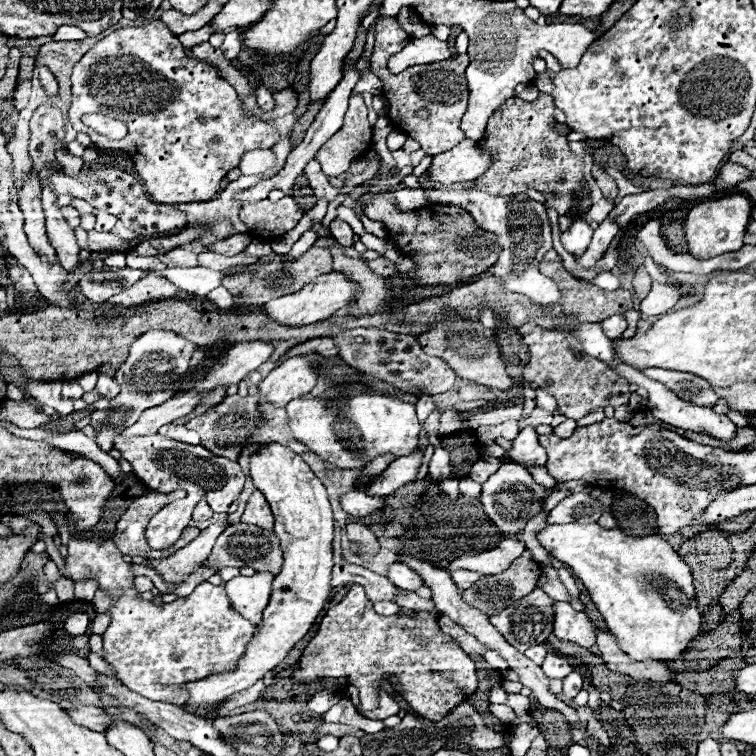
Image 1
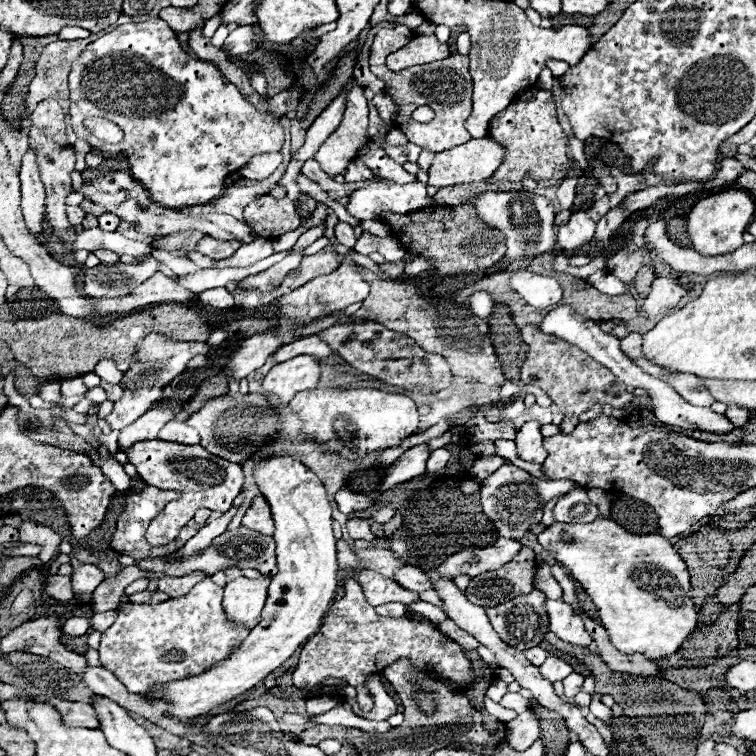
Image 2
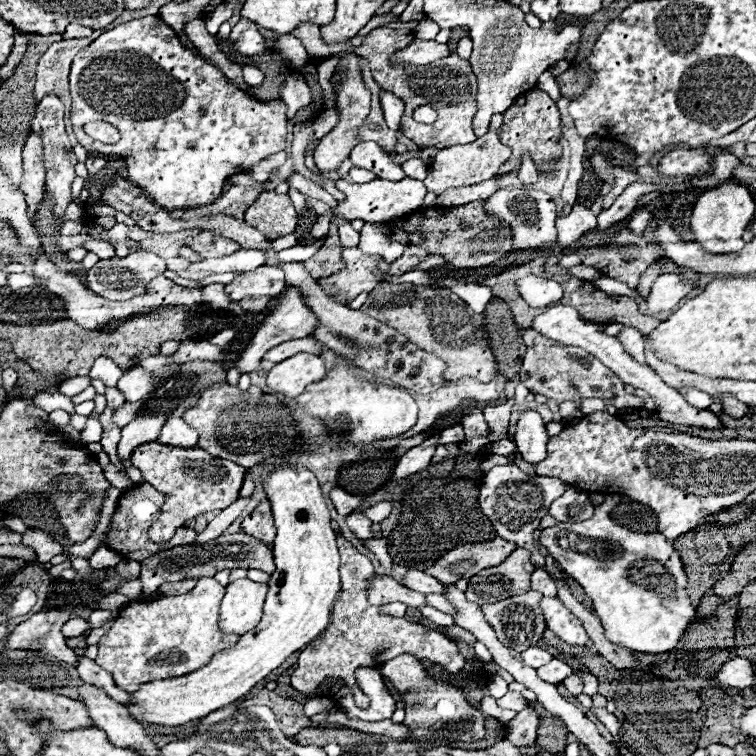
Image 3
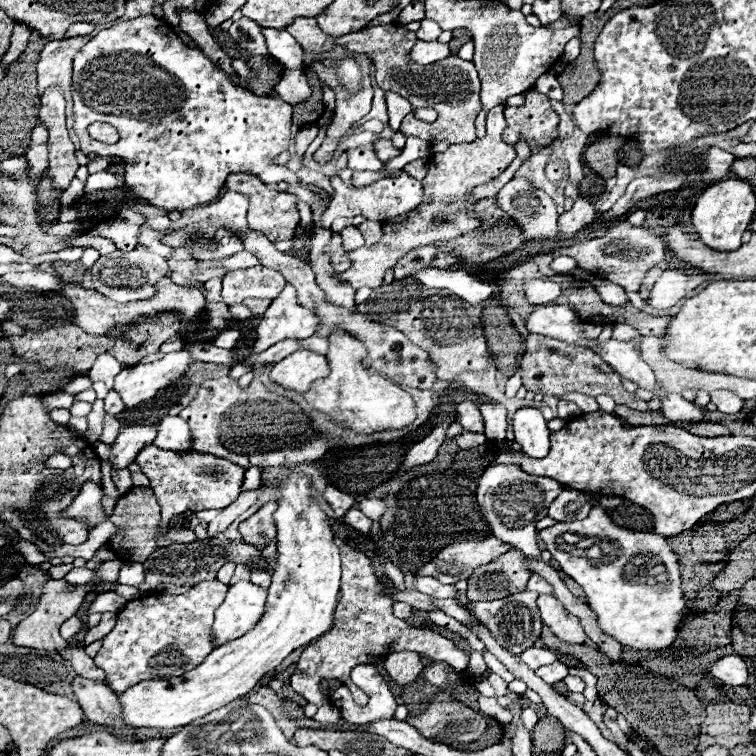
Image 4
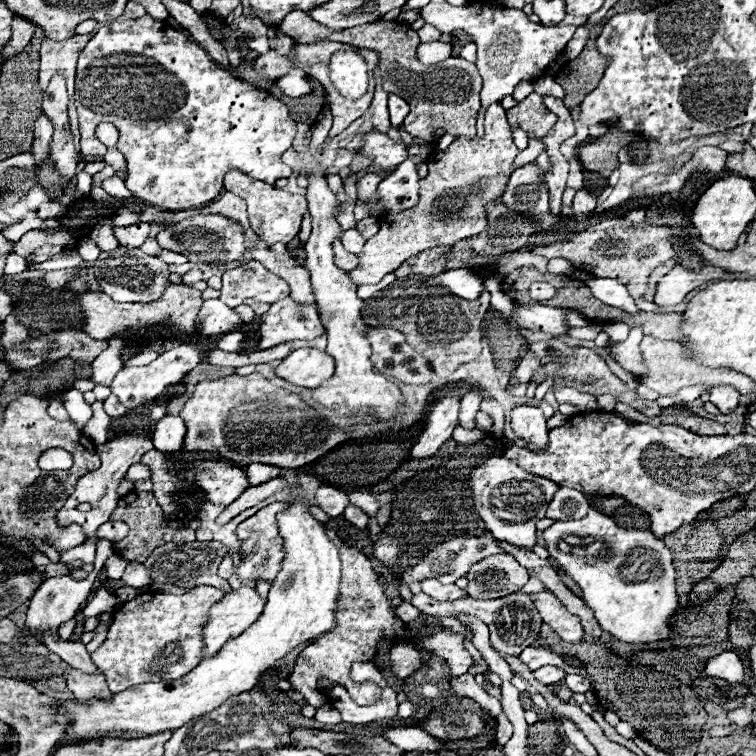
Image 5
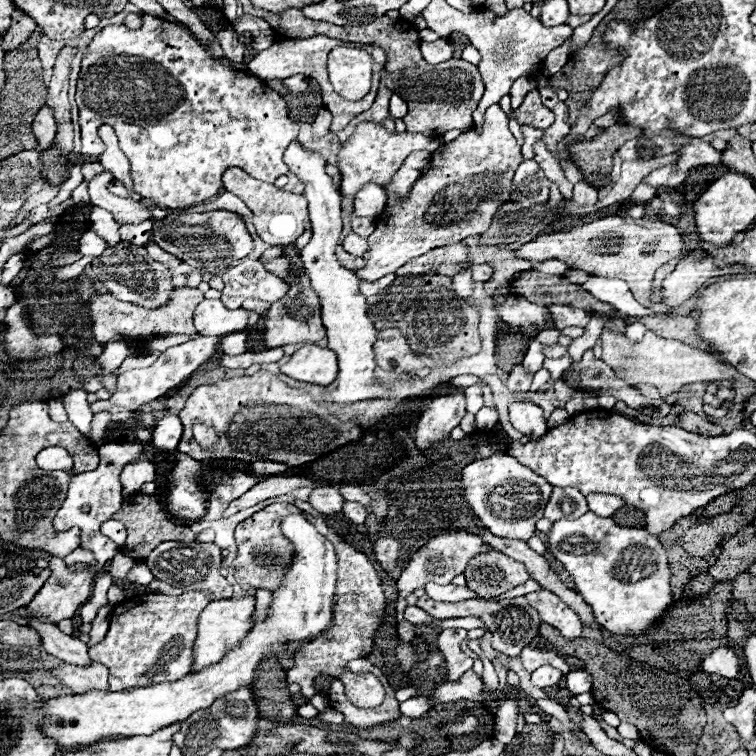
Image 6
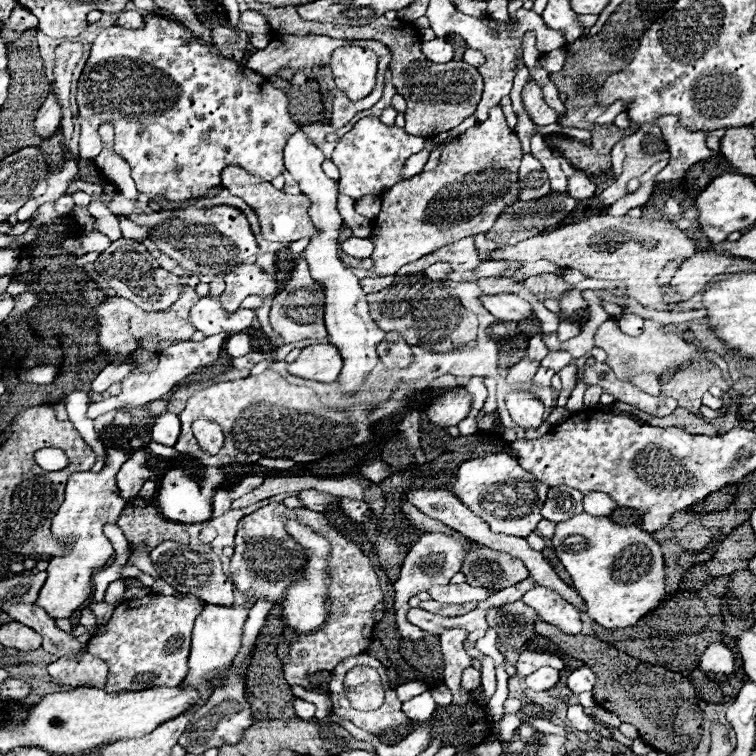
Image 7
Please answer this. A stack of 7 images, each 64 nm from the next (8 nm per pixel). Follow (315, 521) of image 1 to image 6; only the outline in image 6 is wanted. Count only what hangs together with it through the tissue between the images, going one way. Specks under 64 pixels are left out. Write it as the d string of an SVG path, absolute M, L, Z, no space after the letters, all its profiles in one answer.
M288 514L282 520L282 532L294 546L292 564L282 578L280 588L272 594L272 602L266 620L248 630L236 650L228 650L224 660L188 674L176 682L160 682L142 688L128 688L122 692L92 690L88 694L72 694L52 698L44 706L44 720L40 730L52 736L60 750L84 748L100 740L112 740L114 736L150 736L152 732L166 728L168 724L184 722L194 712L210 708L216 698L236 692L236 688L248 688L254 680L254 672L260 660L278 656L288 650L290 642L310 640L332 626L332 608L336 594L336 550L332 542L312 526L304 514Z

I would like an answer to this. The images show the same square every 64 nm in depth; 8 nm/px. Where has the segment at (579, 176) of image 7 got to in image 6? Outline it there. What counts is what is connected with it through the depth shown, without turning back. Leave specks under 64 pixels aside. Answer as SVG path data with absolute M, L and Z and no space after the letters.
M578 182L574 186L574 196L572 196L572 202L576 202L578 206L586 206L586 204L594 204L598 198L598 190L592 188L590 184L586 182Z

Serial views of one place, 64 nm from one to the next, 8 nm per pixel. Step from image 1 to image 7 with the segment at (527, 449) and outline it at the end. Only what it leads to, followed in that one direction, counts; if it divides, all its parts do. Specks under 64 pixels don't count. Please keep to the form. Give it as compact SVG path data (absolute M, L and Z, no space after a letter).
M514 390L506 398L508 412L516 426L528 430L528 428L540 428L542 426L542 414L544 414L544 404L536 400L532 394L524 390Z

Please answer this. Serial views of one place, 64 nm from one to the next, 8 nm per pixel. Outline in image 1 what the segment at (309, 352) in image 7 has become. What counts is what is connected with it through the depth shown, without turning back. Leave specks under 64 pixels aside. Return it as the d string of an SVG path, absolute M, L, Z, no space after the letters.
M304 356L288 358L282 366L274 368L258 386L260 398L276 408L284 408L296 396L308 394L318 380L318 372Z

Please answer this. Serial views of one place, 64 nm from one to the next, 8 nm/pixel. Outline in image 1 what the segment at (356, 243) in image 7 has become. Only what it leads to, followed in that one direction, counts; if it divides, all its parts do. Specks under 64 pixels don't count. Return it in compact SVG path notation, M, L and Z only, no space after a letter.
M332 220L332 224L330 224L330 234L332 234L332 238L336 240L336 242L340 242L342 246L352 246L352 238L354 238L354 232L352 232L352 228L346 224L346 222L342 222L342 220Z

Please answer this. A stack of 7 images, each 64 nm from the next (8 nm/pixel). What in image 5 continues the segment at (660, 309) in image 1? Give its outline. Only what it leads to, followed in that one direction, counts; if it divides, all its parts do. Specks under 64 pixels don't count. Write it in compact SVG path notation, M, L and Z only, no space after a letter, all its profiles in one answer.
M674 266L666 276L660 278L658 286L656 286L656 296L654 296L654 304L666 308L666 306L674 306L680 304L686 294L690 294L694 288L702 286L708 280L720 280L720 278L732 278L732 274L718 270L714 266L702 266L698 272L690 272L684 266Z

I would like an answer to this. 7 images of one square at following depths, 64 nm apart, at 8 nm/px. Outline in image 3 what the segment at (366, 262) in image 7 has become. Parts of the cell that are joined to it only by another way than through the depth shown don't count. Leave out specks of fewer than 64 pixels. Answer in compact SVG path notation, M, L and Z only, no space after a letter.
M328 238L326 244L310 258L304 262L304 268L312 278L324 278L330 276L332 272L338 272L342 268L342 246L334 238Z

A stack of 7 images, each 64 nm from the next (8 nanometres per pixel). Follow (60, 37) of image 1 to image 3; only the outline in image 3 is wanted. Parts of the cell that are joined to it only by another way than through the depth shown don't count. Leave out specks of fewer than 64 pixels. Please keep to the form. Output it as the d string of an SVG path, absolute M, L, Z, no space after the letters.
M72 24L72 26L68 26L66 32L64 32L64 40L70 40L70 38L86 38L86 36L90 36L90 34L92 34L90 28L80 26L80 24Z

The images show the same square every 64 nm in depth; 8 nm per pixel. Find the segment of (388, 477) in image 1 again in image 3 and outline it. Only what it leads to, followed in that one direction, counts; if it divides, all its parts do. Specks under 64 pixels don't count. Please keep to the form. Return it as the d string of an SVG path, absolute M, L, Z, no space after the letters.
M438 434L432 436L430 440L422 442L420 446L410 448L406 454L402 454L402 456L398 458L398 462L396 462L392 480L402 480L402 478L408 478L408 476L418 474L418 472L422 472L424 468L428 468L430 458L434 456L434 450L436 450L436 440L438 440Z

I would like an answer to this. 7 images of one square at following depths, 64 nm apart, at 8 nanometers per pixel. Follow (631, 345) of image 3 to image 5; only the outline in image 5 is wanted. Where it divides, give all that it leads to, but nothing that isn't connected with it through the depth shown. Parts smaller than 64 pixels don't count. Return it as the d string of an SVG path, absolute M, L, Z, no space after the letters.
M612 322L602 325L602 330L610 336L610 340L614 342L621 342L629 335L630 328L623 322Z

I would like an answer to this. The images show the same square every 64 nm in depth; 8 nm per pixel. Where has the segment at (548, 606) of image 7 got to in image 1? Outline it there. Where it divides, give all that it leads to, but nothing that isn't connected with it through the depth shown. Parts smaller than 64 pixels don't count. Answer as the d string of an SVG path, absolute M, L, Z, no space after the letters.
M556 602L554 634L560 640L576 642L578 646L584 646L584 648L590 648L596 644L594 624L584 612L576 612L568 602Z

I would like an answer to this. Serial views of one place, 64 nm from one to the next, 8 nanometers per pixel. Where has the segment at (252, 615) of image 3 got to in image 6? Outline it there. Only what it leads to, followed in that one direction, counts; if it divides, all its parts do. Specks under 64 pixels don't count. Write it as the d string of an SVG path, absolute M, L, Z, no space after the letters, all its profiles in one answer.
M246 592L242 596L232 596L226 600L214 600L208 604L208 608L204 608L204 612L200 614L198 620L198 638L196 638L196 646L194 646L194 666L192 672L198 672L200 668L220 662L222 656L234 648L244 636L246 632L252 628L252 614L256 610L256 600L252 592Z

